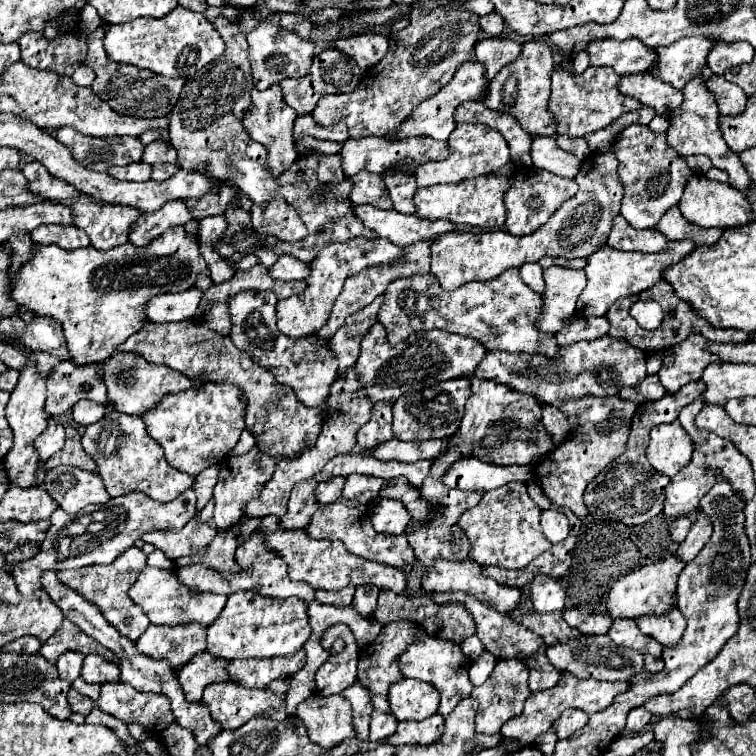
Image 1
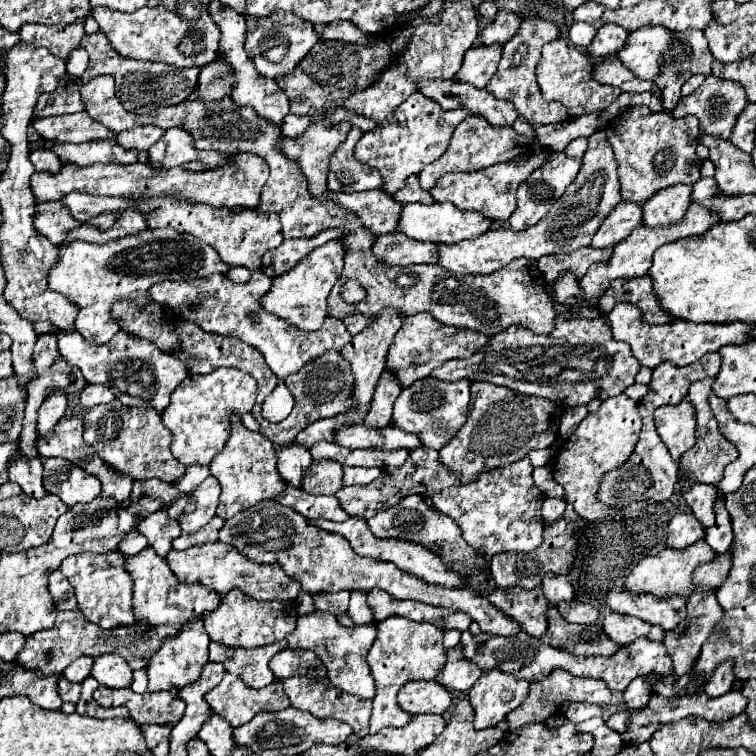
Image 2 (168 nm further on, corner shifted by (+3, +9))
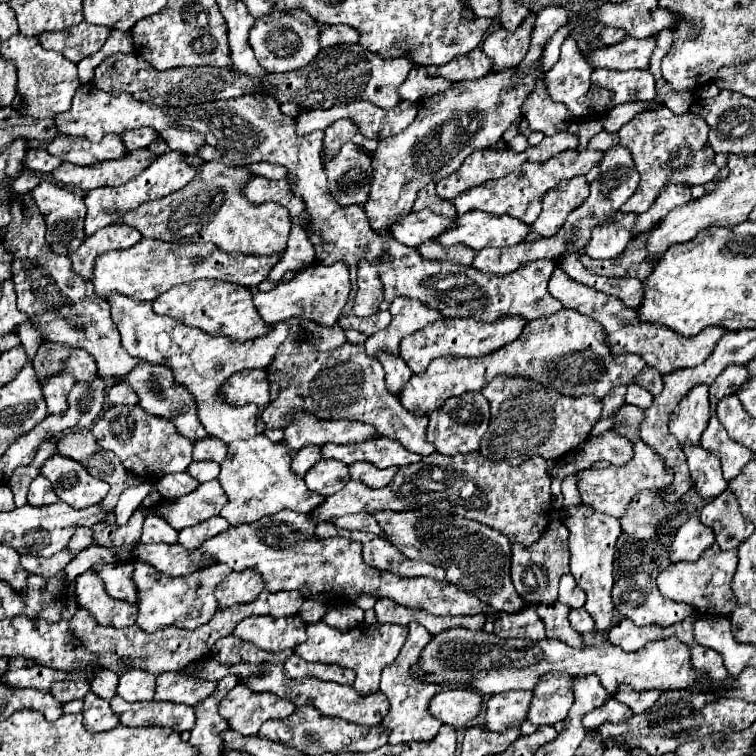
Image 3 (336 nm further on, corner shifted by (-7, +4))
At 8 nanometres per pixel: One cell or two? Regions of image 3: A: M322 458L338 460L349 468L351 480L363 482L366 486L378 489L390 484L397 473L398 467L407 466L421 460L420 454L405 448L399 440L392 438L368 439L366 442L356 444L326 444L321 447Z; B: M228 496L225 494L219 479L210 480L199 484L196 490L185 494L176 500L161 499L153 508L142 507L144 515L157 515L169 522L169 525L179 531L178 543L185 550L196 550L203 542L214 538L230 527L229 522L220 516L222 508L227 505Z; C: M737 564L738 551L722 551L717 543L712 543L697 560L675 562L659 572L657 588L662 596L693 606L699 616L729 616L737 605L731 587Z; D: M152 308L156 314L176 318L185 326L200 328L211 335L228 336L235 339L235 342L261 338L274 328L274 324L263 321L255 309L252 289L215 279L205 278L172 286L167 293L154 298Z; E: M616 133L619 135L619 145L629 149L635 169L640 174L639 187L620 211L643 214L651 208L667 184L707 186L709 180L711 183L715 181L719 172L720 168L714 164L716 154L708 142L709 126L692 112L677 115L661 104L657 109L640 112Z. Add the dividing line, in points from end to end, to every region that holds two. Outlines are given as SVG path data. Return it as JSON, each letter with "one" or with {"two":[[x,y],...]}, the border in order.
{"A":{"two":[[348,466],[355,461],[369,461],[382,468],[391,465],[397,467]]},"B":{"two":[[219,516],[209,517],[199,523],[183,527],[179,531]]},"C":"one","D":"one","E":"one"}

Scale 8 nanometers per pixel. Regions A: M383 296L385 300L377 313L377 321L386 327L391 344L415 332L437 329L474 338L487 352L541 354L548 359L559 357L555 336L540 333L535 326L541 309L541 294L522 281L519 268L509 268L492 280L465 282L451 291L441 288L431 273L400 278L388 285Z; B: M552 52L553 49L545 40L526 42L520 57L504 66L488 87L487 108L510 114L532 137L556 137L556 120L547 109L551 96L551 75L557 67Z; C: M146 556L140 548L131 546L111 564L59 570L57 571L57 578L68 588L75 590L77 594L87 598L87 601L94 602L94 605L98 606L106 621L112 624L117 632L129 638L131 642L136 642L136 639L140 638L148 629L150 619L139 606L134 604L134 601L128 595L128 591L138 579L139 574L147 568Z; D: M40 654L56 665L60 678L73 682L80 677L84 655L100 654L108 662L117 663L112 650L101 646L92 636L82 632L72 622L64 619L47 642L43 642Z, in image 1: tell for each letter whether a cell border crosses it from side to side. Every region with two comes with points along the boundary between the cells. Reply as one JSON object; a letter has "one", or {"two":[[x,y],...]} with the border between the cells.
{"A":"one","B":"one","C":"one","D":{"two":[[83,655],[79,651],[68,649],[55,660],[55,663]]}}

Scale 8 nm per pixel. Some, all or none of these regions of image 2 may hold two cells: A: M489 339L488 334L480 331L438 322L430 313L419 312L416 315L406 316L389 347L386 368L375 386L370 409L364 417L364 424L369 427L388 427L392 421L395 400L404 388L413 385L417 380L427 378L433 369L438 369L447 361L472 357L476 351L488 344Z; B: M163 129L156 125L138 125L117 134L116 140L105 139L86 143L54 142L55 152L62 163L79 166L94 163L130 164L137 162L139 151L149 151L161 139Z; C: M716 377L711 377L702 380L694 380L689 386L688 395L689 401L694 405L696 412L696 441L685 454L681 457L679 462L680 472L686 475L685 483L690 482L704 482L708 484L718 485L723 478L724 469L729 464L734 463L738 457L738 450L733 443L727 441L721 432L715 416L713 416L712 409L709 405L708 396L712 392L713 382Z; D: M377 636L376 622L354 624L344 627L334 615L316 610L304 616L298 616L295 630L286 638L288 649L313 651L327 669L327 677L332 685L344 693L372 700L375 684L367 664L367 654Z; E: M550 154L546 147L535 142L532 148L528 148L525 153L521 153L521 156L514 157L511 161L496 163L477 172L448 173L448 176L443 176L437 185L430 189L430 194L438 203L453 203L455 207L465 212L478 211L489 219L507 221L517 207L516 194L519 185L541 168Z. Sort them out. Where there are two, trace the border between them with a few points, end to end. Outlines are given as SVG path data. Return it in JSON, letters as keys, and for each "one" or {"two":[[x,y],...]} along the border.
{"A":{"two":[[385,368],[397,378],[403,388]]},"B":{"two":[[116,139],[125,148],[133,148],[137,152]]},"C":"one","D":"one","E":"one"}

